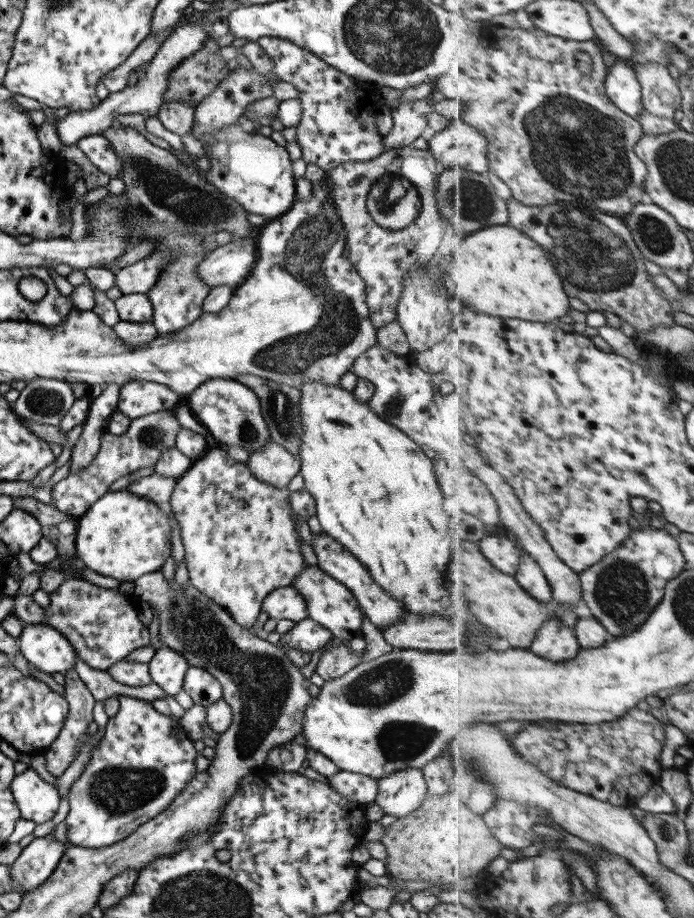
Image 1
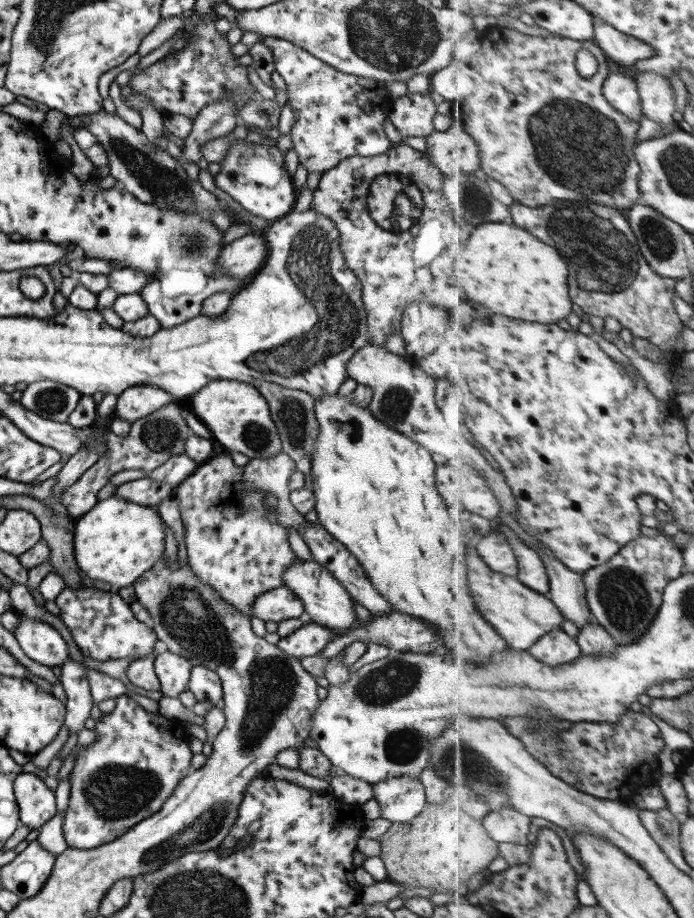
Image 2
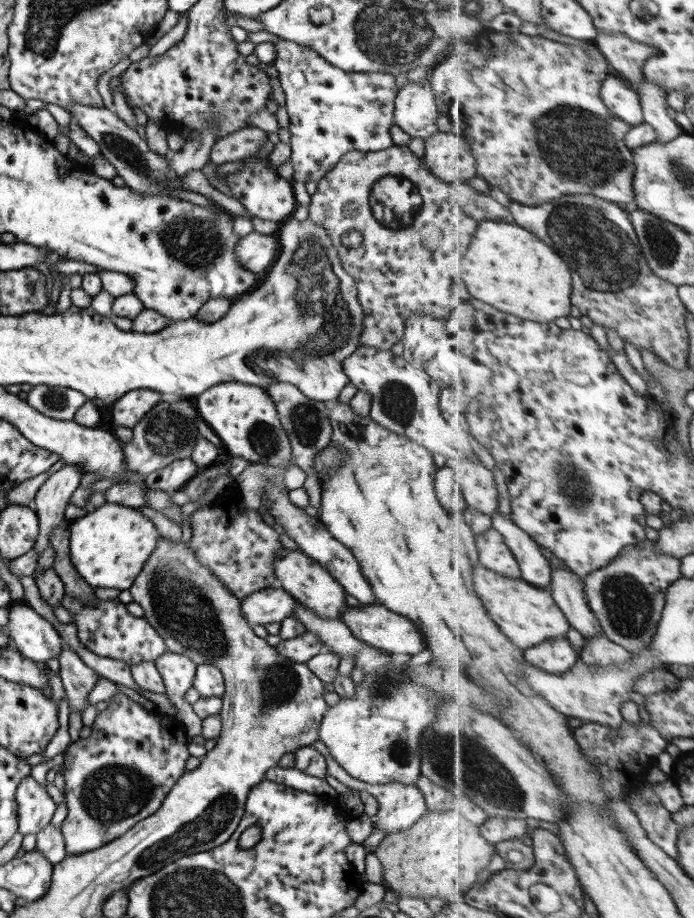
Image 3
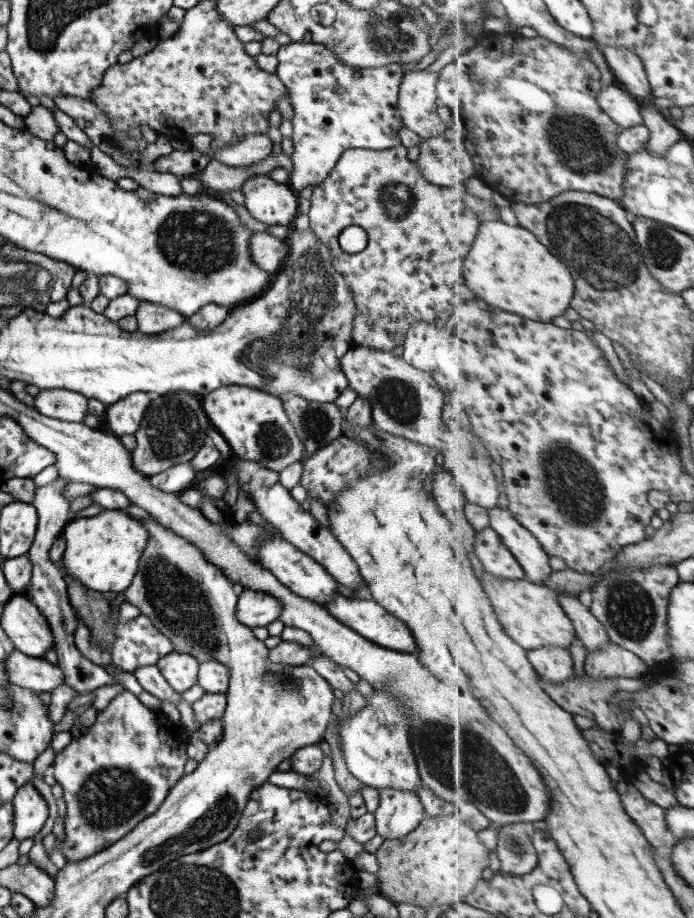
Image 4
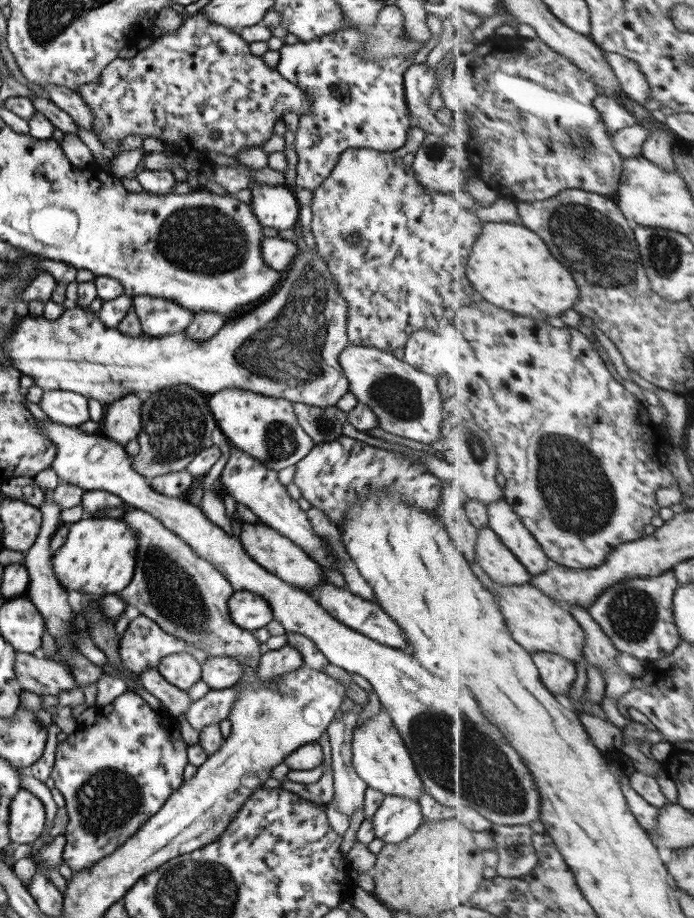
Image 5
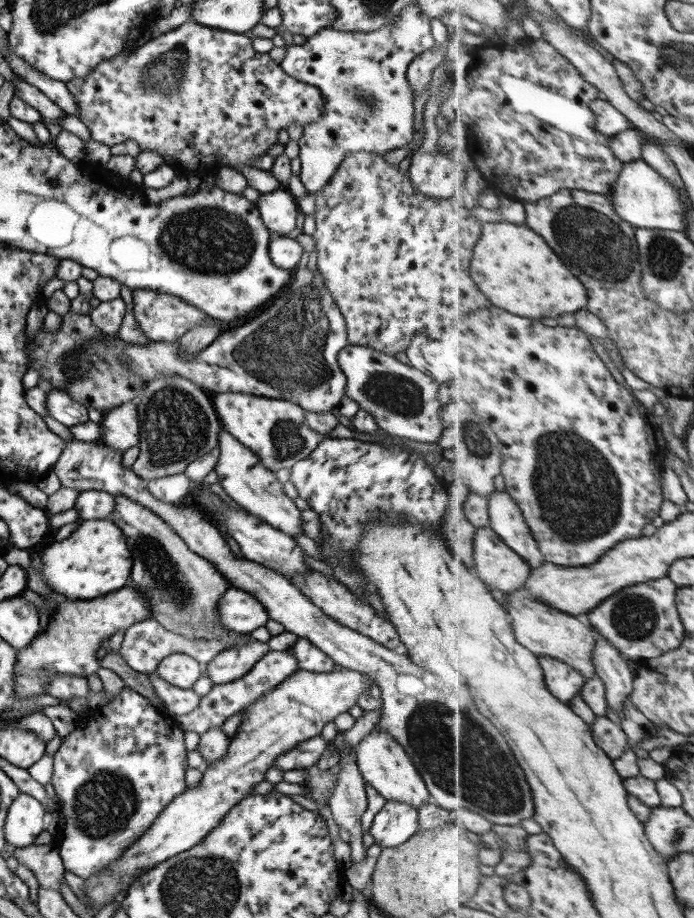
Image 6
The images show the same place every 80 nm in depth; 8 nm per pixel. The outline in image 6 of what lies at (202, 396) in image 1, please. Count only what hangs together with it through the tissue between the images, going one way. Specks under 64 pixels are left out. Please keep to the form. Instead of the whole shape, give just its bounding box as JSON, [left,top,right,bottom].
[211,392,324,470]

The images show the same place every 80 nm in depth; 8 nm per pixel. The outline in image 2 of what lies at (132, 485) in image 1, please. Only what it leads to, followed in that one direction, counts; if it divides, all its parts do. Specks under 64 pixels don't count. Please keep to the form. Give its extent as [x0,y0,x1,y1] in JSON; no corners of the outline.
[113,476,173,506]

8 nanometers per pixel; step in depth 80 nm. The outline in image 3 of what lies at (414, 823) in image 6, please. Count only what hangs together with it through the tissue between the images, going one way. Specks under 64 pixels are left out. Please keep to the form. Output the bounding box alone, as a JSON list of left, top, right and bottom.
[311,740,427,835]

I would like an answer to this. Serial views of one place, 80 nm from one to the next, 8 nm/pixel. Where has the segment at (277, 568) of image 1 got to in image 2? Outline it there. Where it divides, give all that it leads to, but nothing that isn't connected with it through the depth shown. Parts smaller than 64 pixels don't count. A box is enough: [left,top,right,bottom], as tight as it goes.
[173,452,297,618]

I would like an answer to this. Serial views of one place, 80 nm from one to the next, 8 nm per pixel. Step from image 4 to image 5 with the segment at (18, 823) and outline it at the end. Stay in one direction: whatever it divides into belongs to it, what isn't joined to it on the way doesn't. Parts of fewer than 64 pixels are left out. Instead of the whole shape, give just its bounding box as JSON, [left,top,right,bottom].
[8,790,44,845]

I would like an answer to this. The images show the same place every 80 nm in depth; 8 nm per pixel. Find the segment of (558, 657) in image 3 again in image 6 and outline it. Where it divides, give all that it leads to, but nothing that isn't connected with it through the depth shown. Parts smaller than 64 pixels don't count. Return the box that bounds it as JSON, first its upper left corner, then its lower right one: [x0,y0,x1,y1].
[540,656,587,704]

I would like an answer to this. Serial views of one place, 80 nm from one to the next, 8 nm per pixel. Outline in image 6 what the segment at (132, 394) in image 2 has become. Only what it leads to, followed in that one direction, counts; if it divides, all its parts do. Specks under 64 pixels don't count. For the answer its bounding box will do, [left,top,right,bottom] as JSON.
[99,402,139,451]

